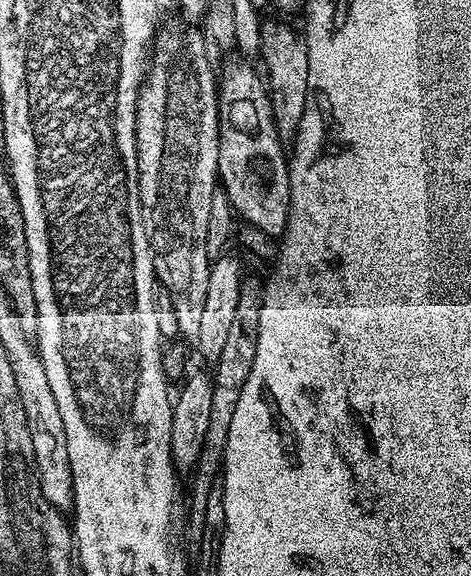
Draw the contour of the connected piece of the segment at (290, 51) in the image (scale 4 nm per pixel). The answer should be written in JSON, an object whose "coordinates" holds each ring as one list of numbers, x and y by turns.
{"coordinates":[[265,21,261,30,260,58,266,66,266,85,279,138,284,144,291,143,310,101,309,56,304,39,297,31,295,33,282,24]]}

